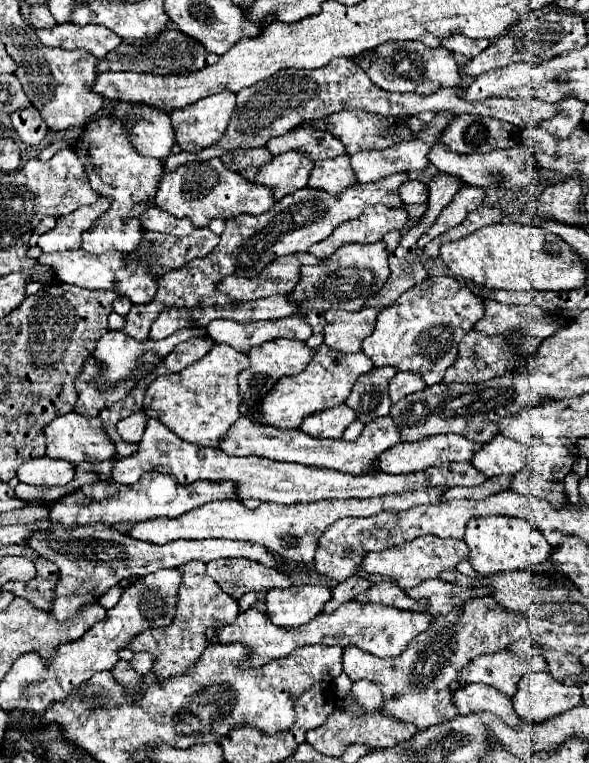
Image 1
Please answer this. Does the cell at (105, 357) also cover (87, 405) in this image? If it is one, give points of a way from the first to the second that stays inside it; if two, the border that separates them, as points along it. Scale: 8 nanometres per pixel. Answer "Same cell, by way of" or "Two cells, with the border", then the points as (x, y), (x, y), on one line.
Two cells, with the border (92, 355), (97, 366), (100, 368), (100, 372), (91, 381), (92, 385), (103, 391), (118, 386), (119, 382), (126, 381)

